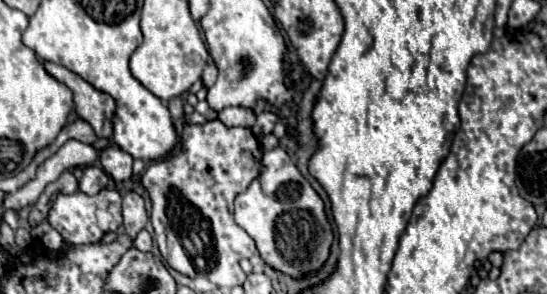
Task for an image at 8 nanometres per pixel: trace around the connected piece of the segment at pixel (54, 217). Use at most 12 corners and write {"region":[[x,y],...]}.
{"region":[[114,189],[58,195],[46,221],[74,245],[98,243],[96,211],[122,225]]}

